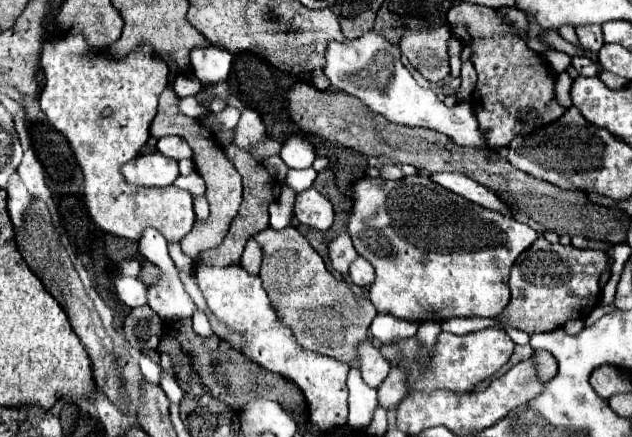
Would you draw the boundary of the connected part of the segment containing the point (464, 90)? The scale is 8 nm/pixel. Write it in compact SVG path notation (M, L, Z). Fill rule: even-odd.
M368 31L358 39L330 39L326 47L326 65L324 75L330 79L332 87L346 91L348 95L358 97L362 103L366 103L374 113L384 115L392 123L402 123L410 127L426 127L434 129L438 133L448 135L456 145L460 147L472 147L480 151L496 153L496 149L490 149L486 145L484 135L478 129L476 115L468 103L468 99L475 89L477 74L470 60L461 67L461 85L458 91L458 101L454 107L446 107L432 89L422 89L410 75L410 71L400 61L400 49L394 43L386 43L382 35Z

